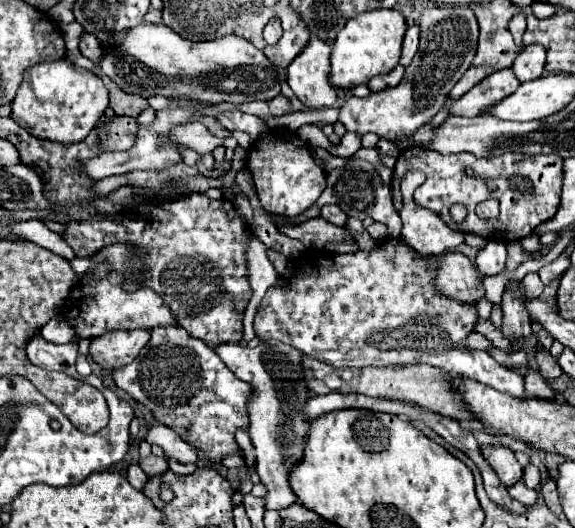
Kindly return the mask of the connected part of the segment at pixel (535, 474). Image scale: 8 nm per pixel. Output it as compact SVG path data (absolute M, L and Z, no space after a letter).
M527 465L527 467L525 467L525 473L523 473L523 481L525 481L525 485L527 485L527 487L537 489L537 487L539 487L539 483L541 483L539 469L537 469L537 467L533 467L533 465Z

